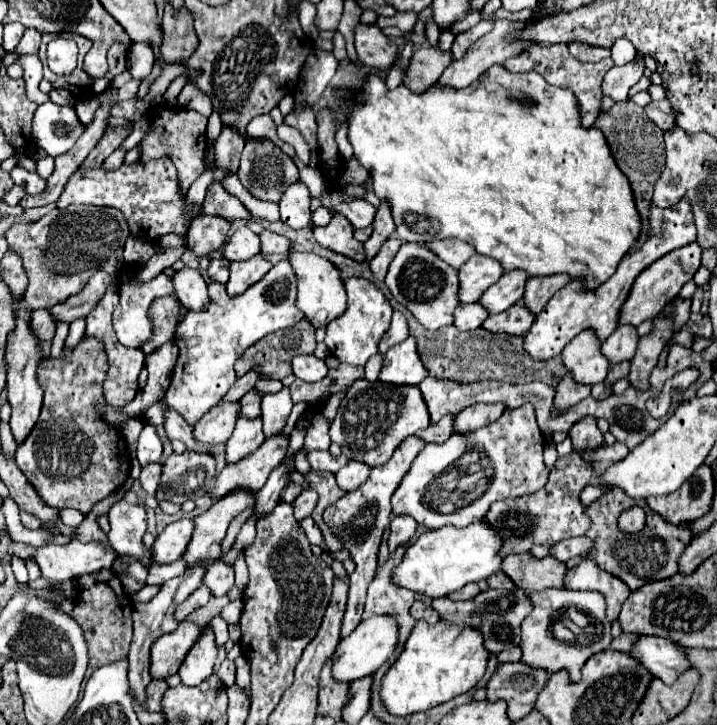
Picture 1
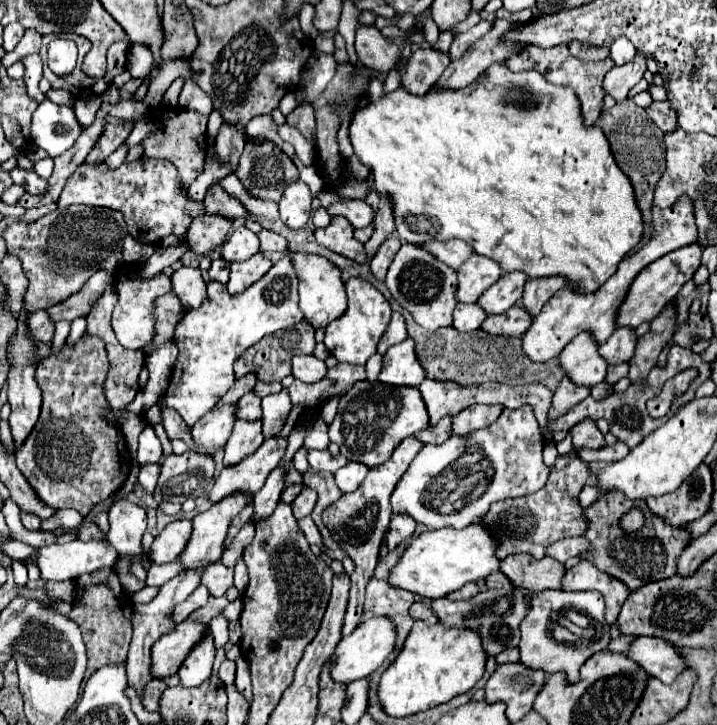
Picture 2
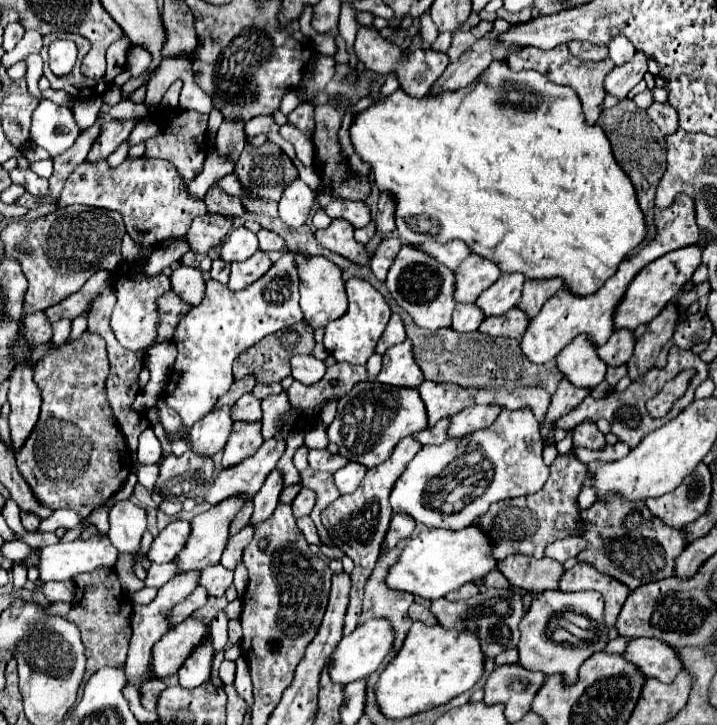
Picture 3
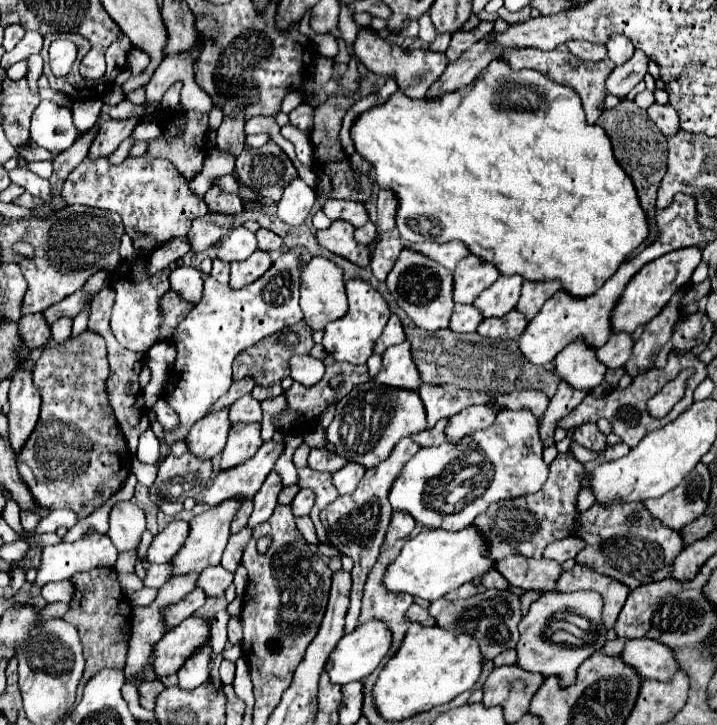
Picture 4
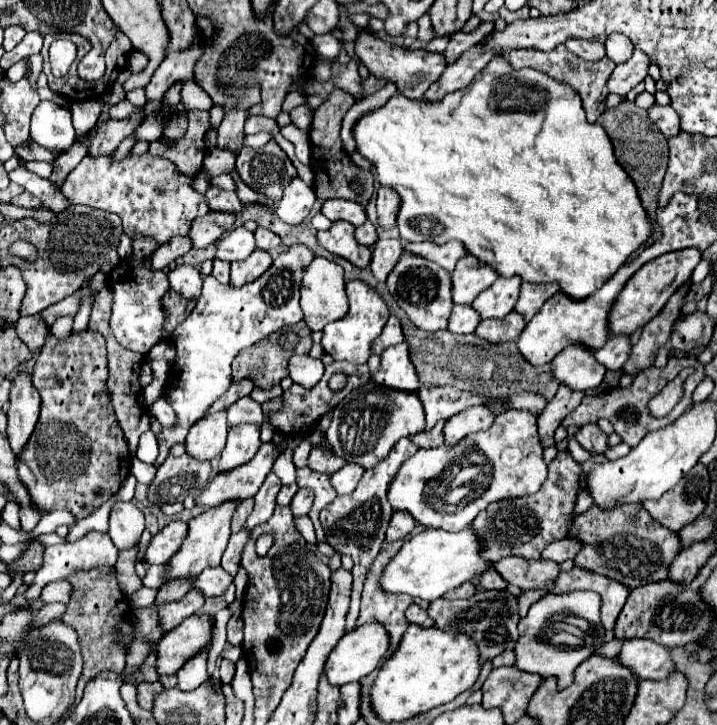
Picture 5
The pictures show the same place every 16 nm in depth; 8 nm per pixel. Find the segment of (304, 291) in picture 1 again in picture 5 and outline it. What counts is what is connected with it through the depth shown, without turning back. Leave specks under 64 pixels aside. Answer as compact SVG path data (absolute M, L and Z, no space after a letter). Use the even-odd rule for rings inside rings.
M314 258L306 268L300 286L300 306L304 310L304 322L310 330L322 330L328 322L340 320L348 312L348 300L344 292L344 268L326 258Z

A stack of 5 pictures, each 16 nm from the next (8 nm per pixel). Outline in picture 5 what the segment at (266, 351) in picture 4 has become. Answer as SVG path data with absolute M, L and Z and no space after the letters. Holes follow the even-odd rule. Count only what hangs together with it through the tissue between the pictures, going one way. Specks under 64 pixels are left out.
M300 320L298 324L284 326L284 328L280 328L280 332L266 336L264 340L256 342L252 348L246 348L244 352L240 352L240 356L236 356L236 360L232 362L232 380L240 382L244 378L250 378L254 382L254 386L264 388L264 390L272 388L274 384L280 384L280 380L288 376L290 356L310 352L310 348L312 348L310 334L312 334L312 330L304 324L304 320Z

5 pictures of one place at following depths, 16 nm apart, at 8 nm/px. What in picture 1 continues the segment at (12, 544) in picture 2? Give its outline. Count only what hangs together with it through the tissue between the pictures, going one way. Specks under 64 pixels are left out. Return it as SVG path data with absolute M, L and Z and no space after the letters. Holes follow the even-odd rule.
M72 540L68 544L62 544L62 546L42 546L42 548L30 548L29 545L12 541L9 545L9 553L12 557L17 556L23 559L34 556L40 570L42 570L42 578L48 578L48 580L70 580L70 578L76 578L76 576L82 576L82 574L92 574L92 572L98 572L102 568L110 568L112 562L116 560L116 552L112 546L104 546L104 544L96 544L96 542L78 542L78 540Z

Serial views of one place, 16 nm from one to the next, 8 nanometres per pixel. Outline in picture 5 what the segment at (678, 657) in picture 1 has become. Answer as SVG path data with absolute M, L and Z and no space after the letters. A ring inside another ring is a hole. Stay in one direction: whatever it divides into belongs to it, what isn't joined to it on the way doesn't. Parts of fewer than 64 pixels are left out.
M624 640L616 658L638 680L666 680L674 672L668 648L650 640Z

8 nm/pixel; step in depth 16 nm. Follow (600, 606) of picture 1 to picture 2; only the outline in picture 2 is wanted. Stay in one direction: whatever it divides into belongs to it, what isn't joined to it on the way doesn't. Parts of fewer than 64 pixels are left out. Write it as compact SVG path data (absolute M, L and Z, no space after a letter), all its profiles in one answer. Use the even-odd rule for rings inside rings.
M548 590L548 592L540 592L532 596L532 606L530 612L526 614L526 618L520 624L520 664L524 664L530 670L542 670L546 674L556 674L556 672L564 672L568 684L576 684L576 680L580 678L580 666L596 652L604 650L608 640L610 640L610 628L608 624L604 624L604 598L600 596L600 592L564 592L564 590ZM574 608L576 612L596 620L602 626L602 636L600 640L592 642L592 644L584 644L584 646L574 646L574 644L562 644L556 642L552 638L552 634L548 632L548 624L550 624L550 616L554 612L564 612Z

